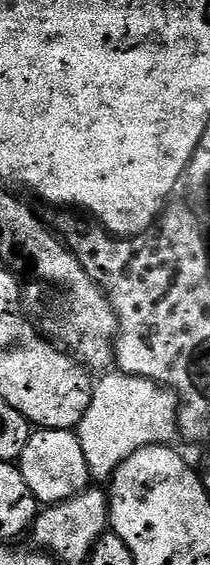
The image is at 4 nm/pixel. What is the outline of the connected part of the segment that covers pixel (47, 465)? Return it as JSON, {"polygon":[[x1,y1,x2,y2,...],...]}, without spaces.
{"polygon":[[39,428,32,431,29,442,17,462,29,490,40,505,59,504,88,487,91,469,85,462,78,435,70,428]]}

